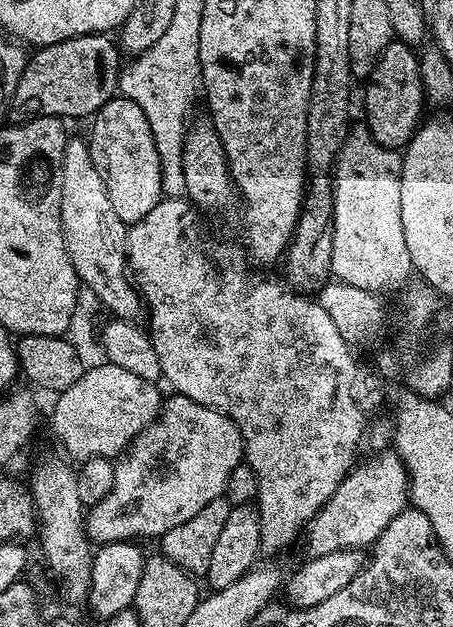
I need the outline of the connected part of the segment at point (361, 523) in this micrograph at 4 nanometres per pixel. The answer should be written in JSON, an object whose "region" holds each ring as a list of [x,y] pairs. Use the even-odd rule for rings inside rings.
{"region":[[[384,449],[369,463],[361,462],[348,472],[348,476],[334,489],[330,501],[308,522],[309,556],[334,553],[348,548],[364,549],[375,544],[376,539],[402,513],[410,503],[410,480],[408,467],[395,450]]]}

